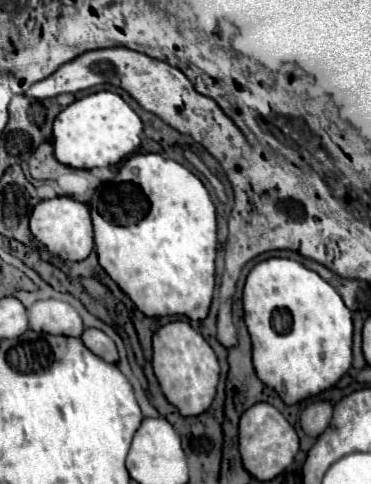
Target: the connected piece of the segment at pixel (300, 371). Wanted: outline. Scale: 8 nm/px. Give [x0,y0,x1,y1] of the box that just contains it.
[243,257,351,405]

